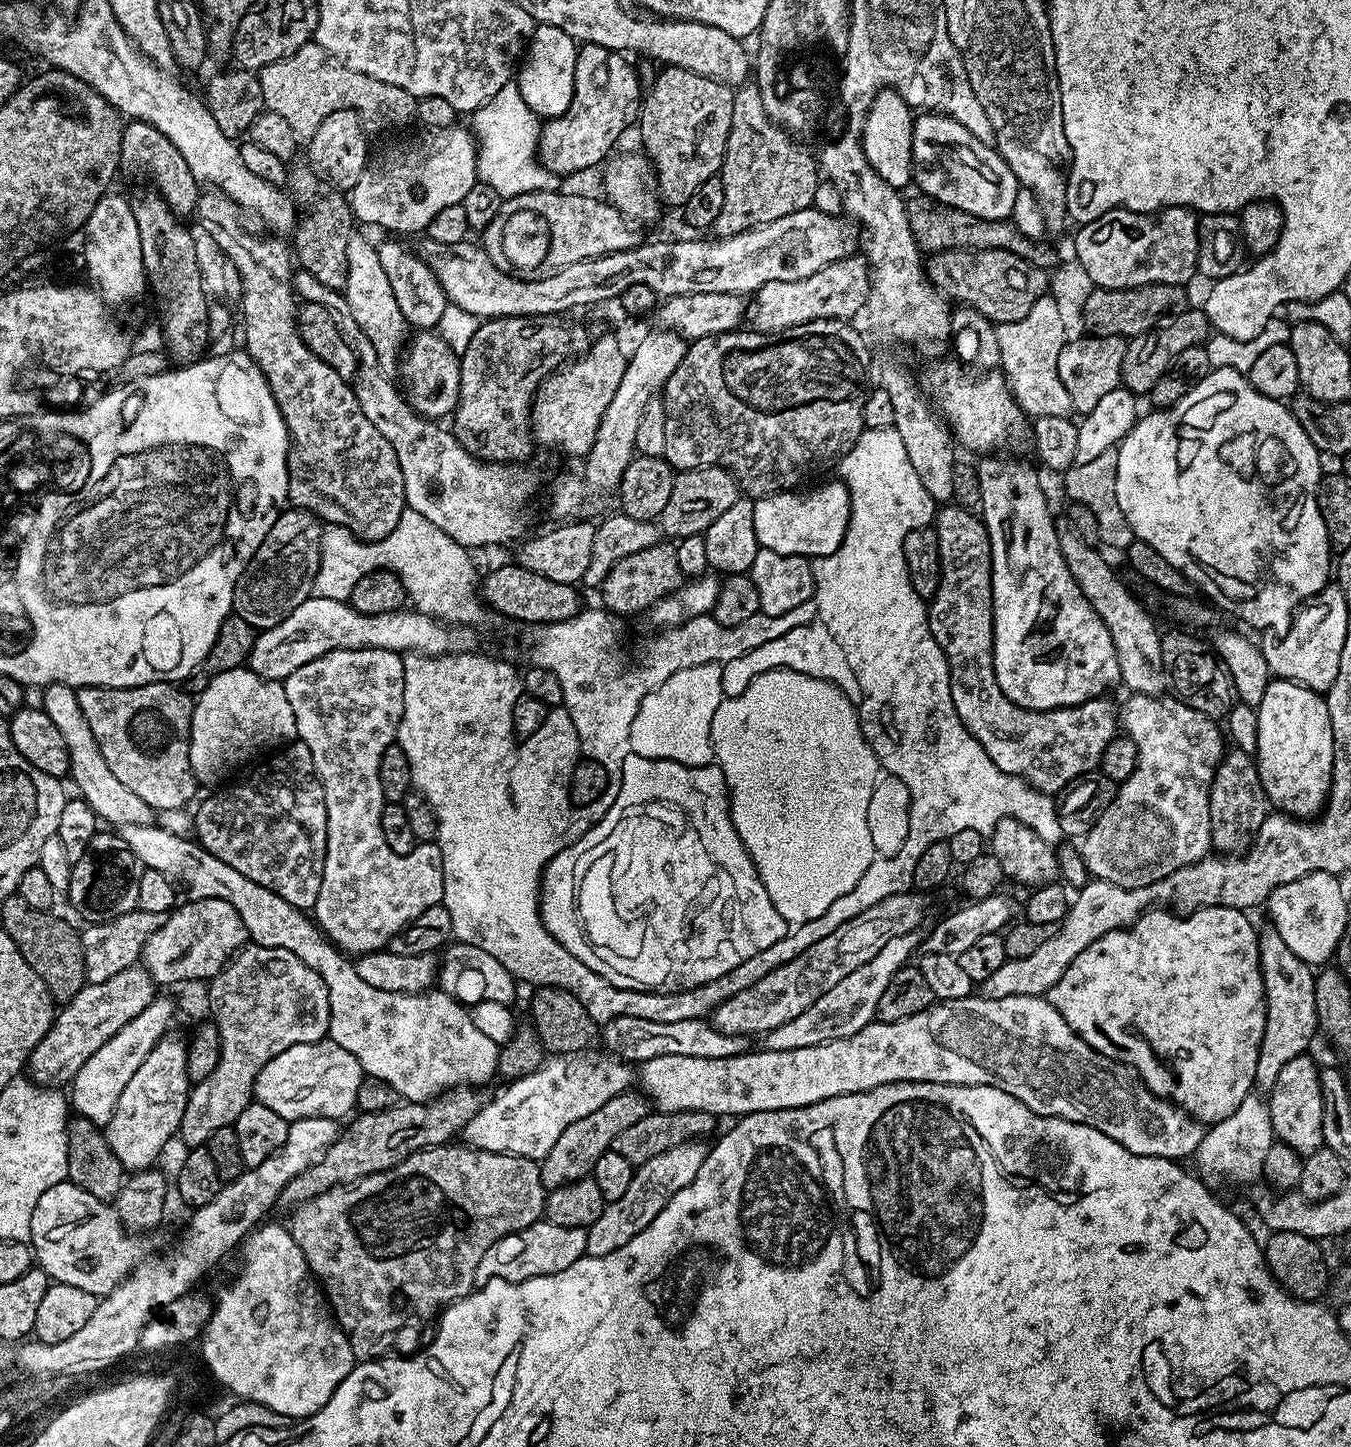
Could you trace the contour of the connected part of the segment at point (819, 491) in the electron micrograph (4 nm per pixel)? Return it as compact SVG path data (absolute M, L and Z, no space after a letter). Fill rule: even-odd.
M833 478L829 484L817 488L776 492L772 496L761 496L754 503L754 534L762 548L774 550L774 554L790 554L815 558L829 556L848 533L850 502L848 487L843 480Z

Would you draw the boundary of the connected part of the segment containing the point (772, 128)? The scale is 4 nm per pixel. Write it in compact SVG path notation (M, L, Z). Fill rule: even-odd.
M747 82L737 87L732 97L732 129L726 142L724 165L718 173L724 187L722 214L718 214L711 226L711 231L720 238L745 232L760 224L774 222L786 214L813 207L815 188L822 180L814 156L803 152L792 141L795 139L770 118L766 106L762 106L762 94L755 83Z

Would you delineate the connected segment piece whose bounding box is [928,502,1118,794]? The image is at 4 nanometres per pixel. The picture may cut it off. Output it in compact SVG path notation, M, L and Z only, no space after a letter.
M952 502L937 511L934 527L940 551L940 581L928 604L928 625L930 634L934 634L946 654L954 710L958 710L958 718L962 718L969 734L990 754L990 762L994 762L998 770L1021 776L1027 784L1045 794L1063 793L1073 782L1097 771L1106 746L1118 735L1117 709L1104 708L1105 701L1100 698L1075 704L1073 708L1051 708L1048 712L1035 712L1010 702L1010 698L1000 692L992 665L992 551L983 519L975 511Z

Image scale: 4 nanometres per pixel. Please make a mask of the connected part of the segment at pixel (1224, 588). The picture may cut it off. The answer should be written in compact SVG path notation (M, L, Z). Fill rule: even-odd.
M1231 367L1213 368L1206 378L1197 380L1177 404L1152 410L1149 416L1141 415L1130 434L1120 441L1116 453L1118 506L1122 506L1122 514L1126 514L1126 522L1130 522L1136 539L1150 542L1150 546L1154 546L1154 550L1158 550L1158 554L1170 562L1170 566L1191 580L1197 589L1201 588L1221 613L1229 612L1252 628L1277 628L1277 633L1283 634L1288 631L1301 605L1318 595L1323 588L1329 587L1328 575L1334 572L1334 553L1326 534L1326 522L1322 522L1316 501L1316 488L1322 477L1319 470L1320 451L1315 448L1314 442L1310 442L1306 431L1302 430L1291 407L1285 401L1258 394L1245 373Z

